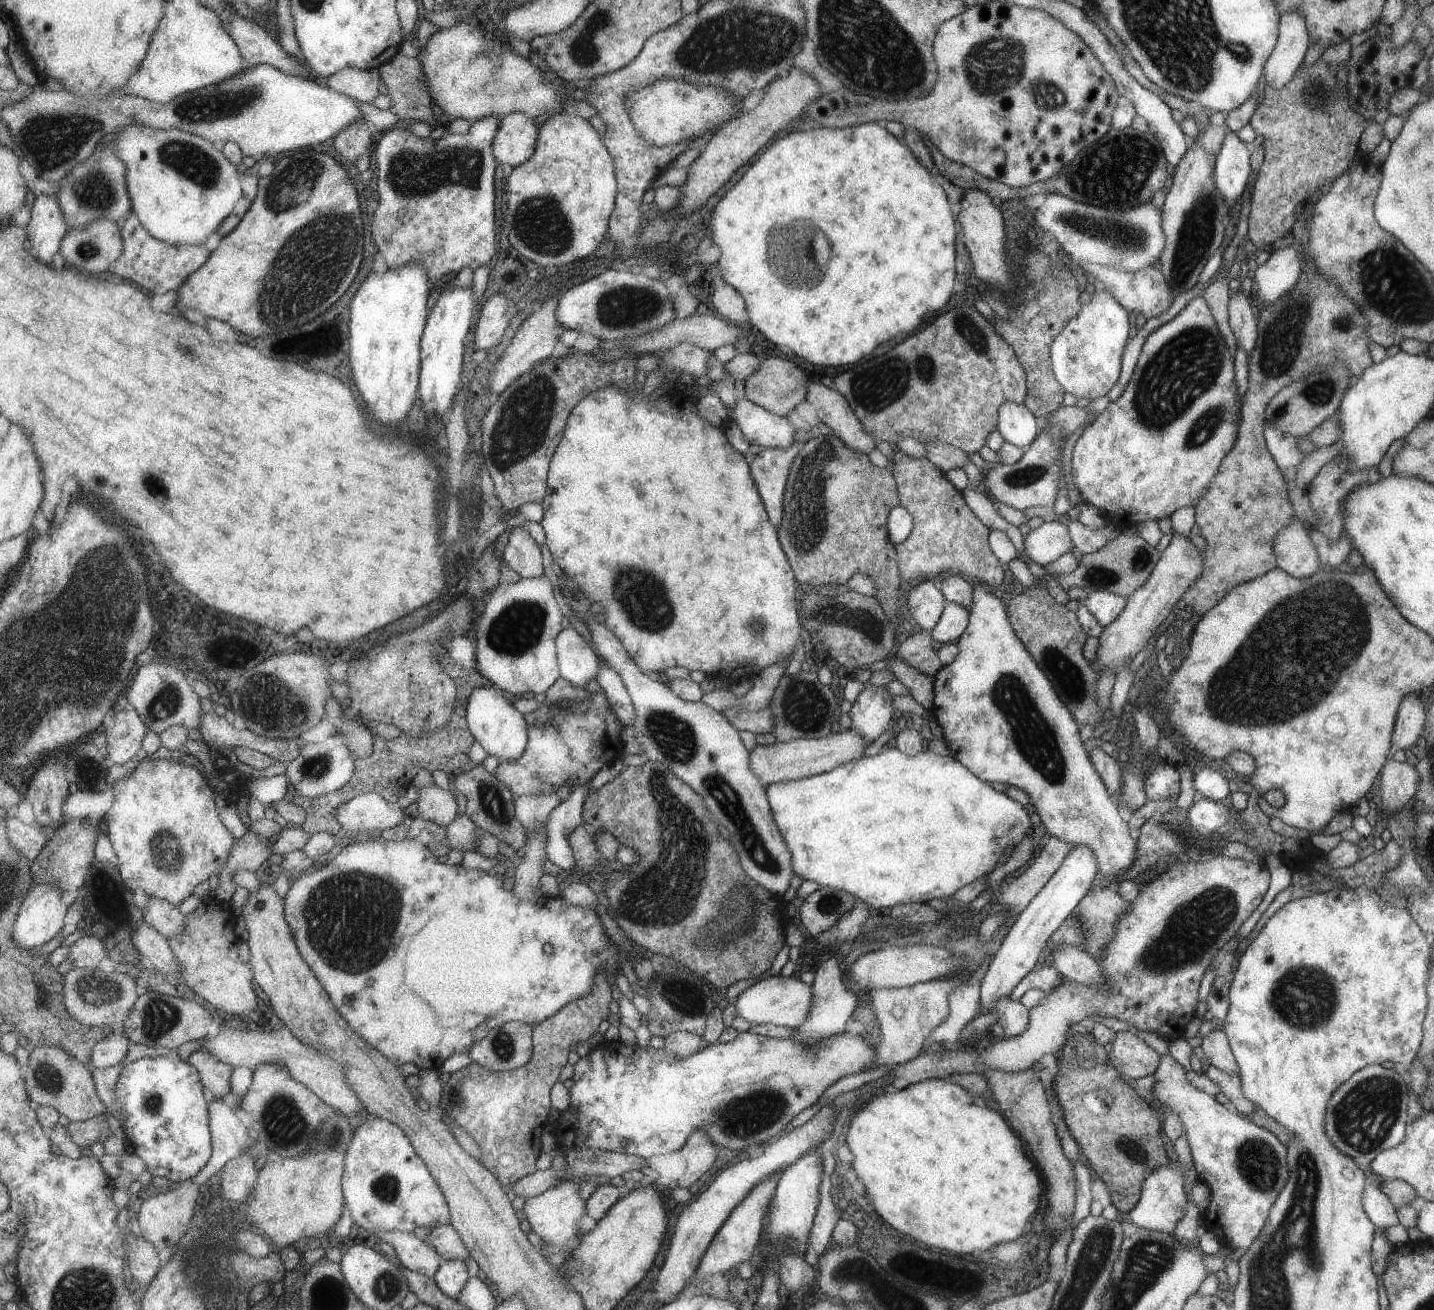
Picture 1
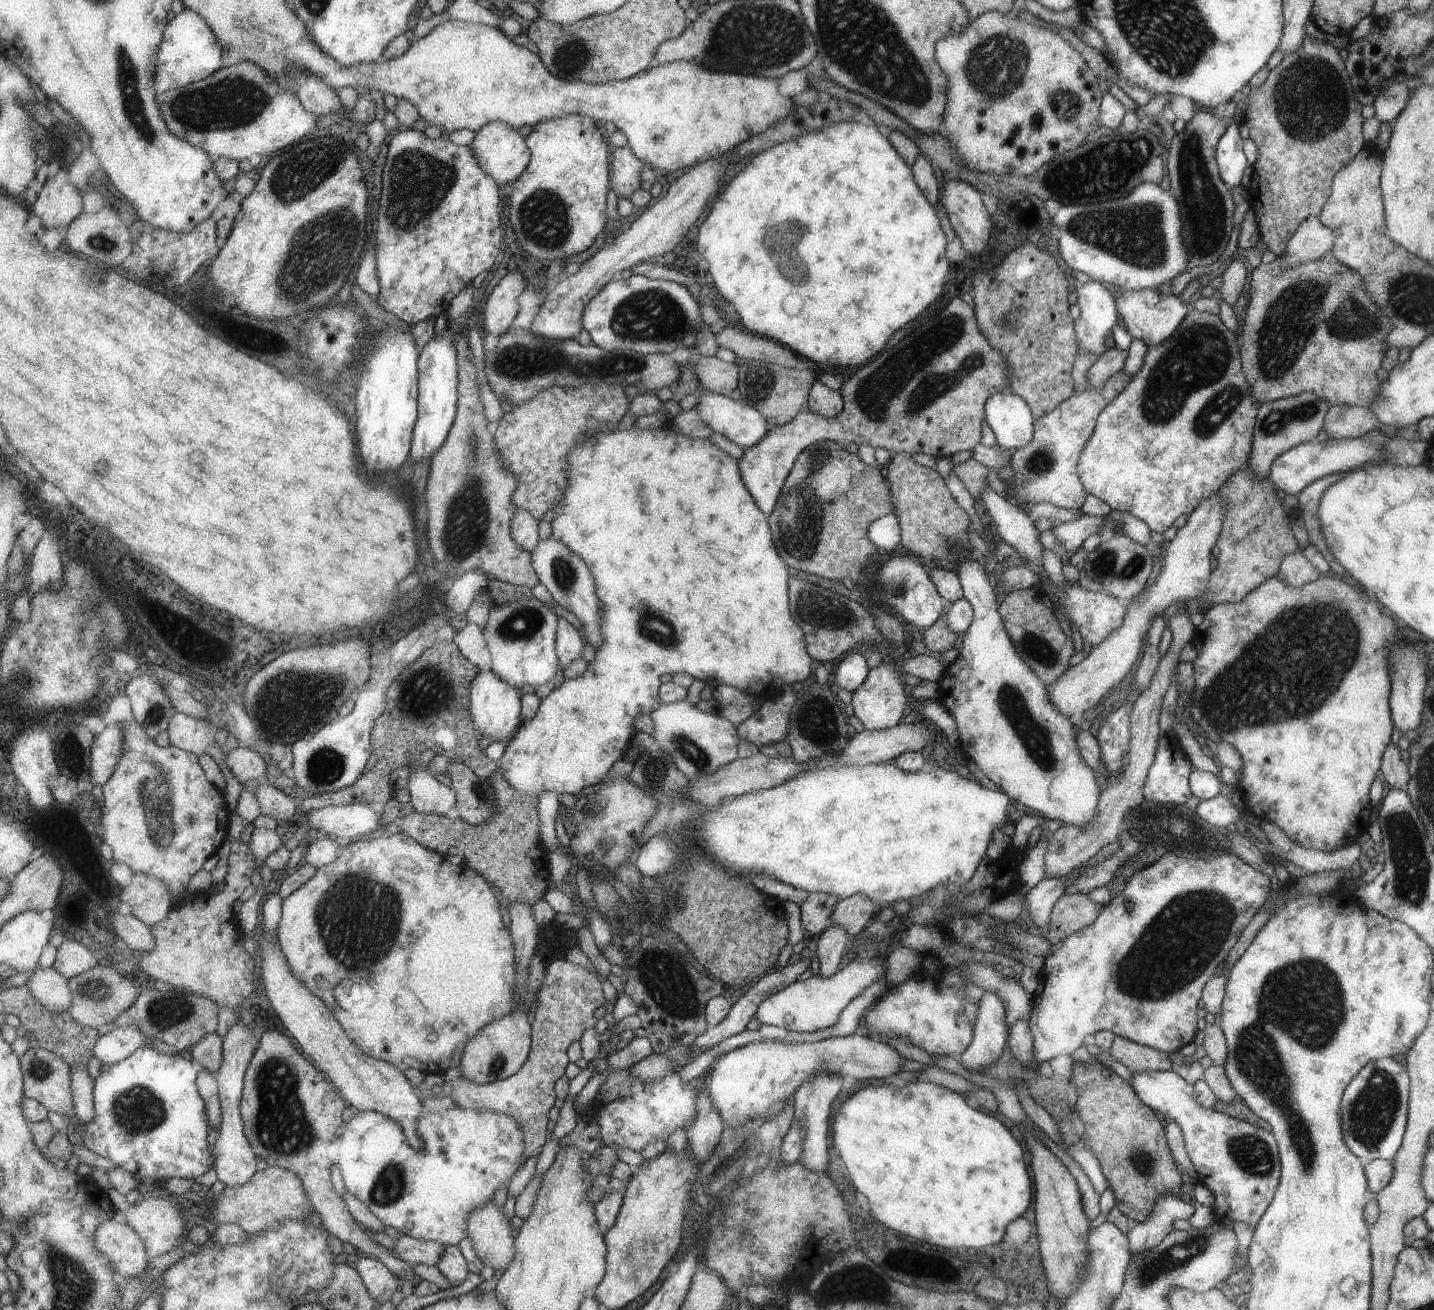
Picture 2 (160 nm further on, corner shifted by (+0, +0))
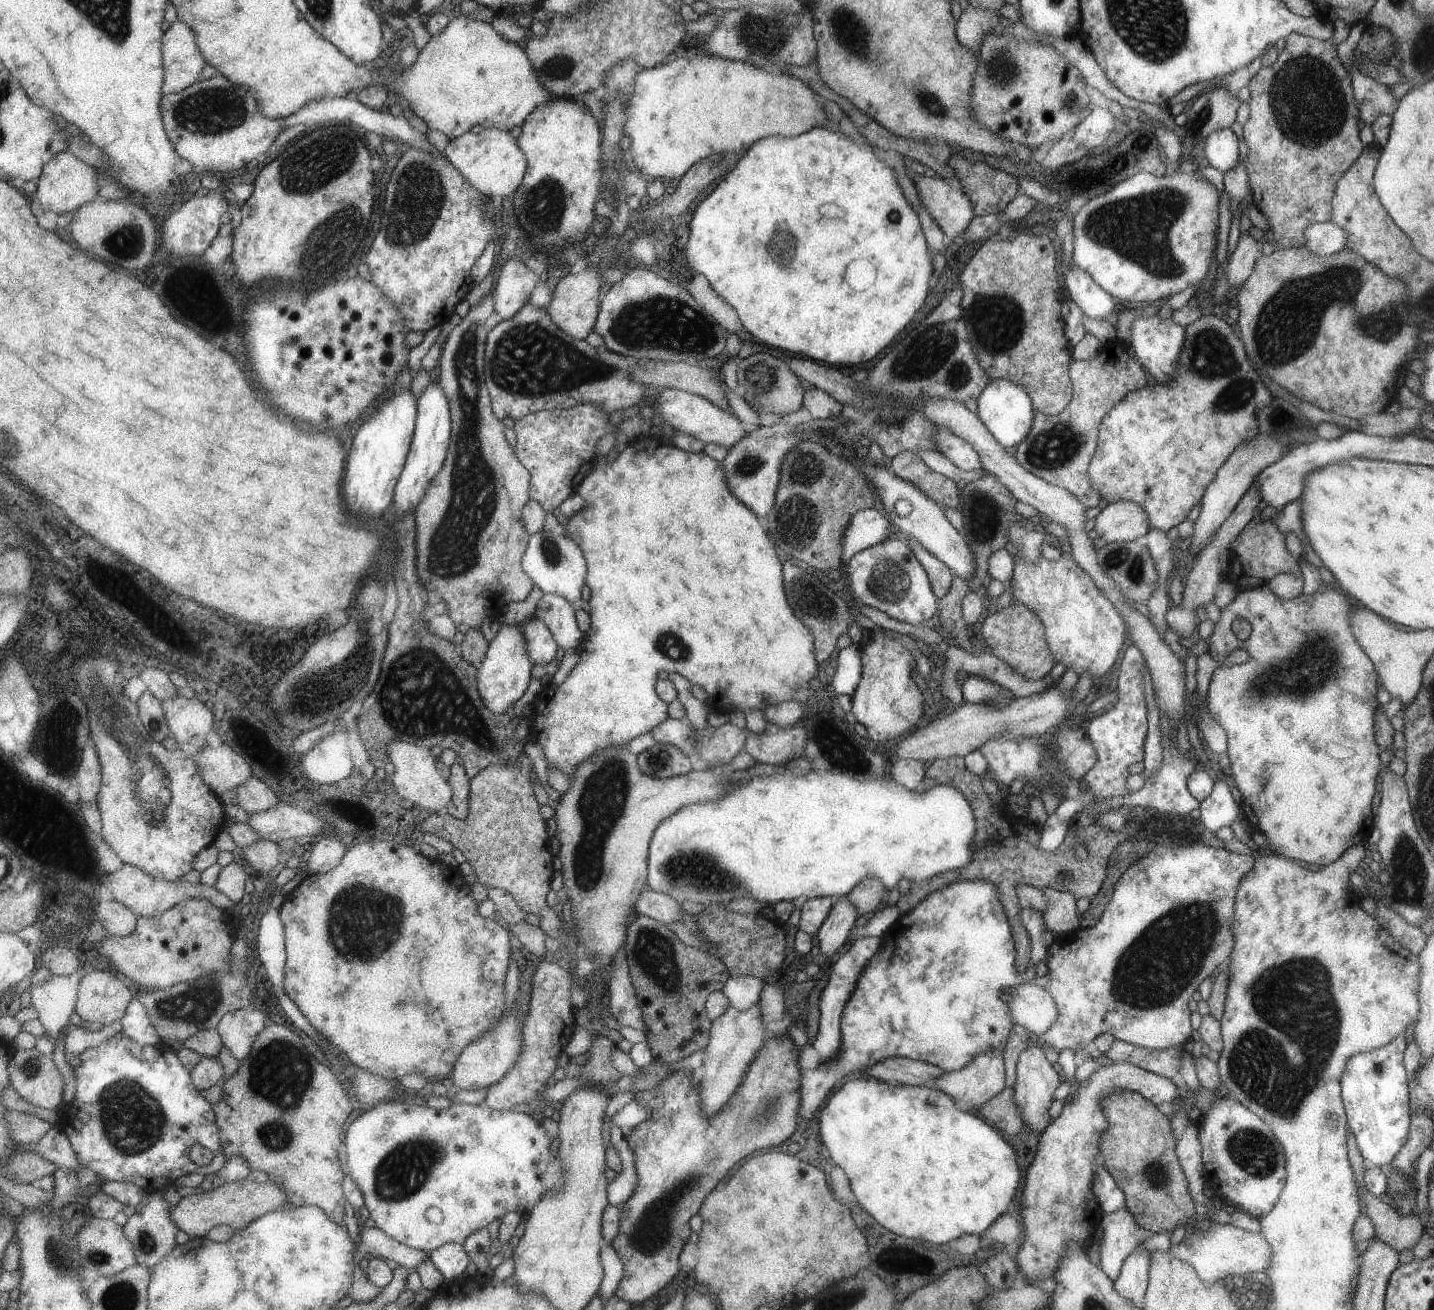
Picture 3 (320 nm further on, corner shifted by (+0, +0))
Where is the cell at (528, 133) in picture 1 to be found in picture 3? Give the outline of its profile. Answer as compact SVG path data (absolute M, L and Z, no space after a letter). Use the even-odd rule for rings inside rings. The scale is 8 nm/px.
M484 128L478 134L467 132L459 138L450 140L446 156L471 180L475 188L485 192L494 200L513 197L521 187L528 172L528 157L511 132L499 128Z

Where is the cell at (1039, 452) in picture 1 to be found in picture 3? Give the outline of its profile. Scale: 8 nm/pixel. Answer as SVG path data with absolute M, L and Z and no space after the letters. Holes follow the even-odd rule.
M1113 343L1101 346L1091 360L1074 361L1069 377L1074 383L1071 403L1055 415L1035 413L1029 433L1012 449L1012 456L1030 474L1073 494L1083 507L1097 507L1100 493L1089 481L1088 467L1096 451L1101 420L1108 415L1109 408L1120 403L1129 392L1144 388L1148 382L1139 362Z

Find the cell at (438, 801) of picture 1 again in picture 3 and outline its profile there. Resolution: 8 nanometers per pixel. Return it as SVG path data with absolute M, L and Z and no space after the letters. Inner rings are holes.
M397 740L397 742L389 744L389 749L387 753L396 768L390 777L390 784L399 790L399 794L403 798L405 798L405 790L407 790L407 800L411 800L417 806L427 808L431 812L437 812L437 810L449 806L449 802L453 800L453 790L448 782L447 771L441 767L439 759L433 756L429 747Z

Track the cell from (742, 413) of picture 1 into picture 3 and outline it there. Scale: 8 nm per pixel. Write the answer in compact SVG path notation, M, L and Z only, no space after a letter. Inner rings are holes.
M664 389L659 392L659 399L655 398L653 411L661 414L665 425L677 432L689 434L691 438L700 441L703 445L713 442L729 449L733 444L737 444L748 434L749 427L739 421L737 416L733 416L727 411L717 408L704 397L693 395L678 389Z

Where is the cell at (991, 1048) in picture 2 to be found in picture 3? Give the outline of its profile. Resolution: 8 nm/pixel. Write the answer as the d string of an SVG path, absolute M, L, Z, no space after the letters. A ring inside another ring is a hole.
M1003 1050L981 1052L957 1071L944 1073L933 1086L956 1100L971 1102L976 1109L1004 1088Z

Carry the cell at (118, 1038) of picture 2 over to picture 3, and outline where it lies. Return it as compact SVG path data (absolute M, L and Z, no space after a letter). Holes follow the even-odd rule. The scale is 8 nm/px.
M135 998L129 1006L125 1017L121 1021L120 1033L129 1036L129 1040L135 1040L141 1045L160 1045L163 1040L157 1032L157 1028L151 1024L151 1018L147 1014L147 1008Z

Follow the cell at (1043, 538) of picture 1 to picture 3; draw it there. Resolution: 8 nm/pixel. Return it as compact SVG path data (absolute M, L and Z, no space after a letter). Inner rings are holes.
M1119 500L1107 506L1095 516L1093 530L1097 537L1106 543L1114 541L1134 541L1137 536L1145 535L1147 516L1133 502Z

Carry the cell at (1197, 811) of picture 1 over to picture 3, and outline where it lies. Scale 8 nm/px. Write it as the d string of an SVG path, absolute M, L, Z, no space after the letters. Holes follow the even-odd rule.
M1219 776L1211 793L1199 804L1199 821L1210 832L1229 827L1239 820L1240 806L1233 800L1229 786Z

